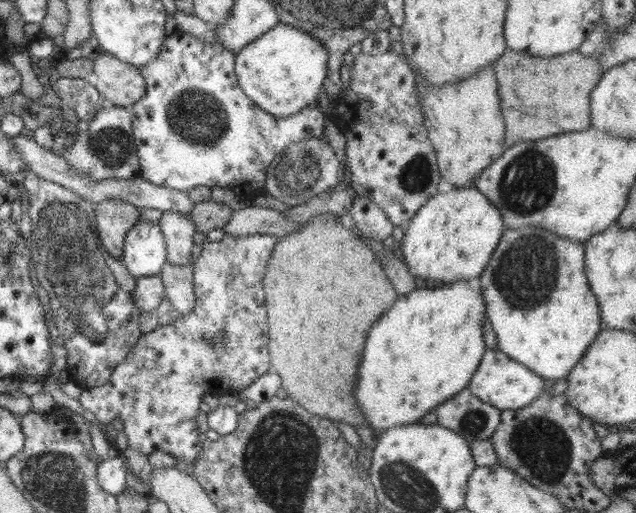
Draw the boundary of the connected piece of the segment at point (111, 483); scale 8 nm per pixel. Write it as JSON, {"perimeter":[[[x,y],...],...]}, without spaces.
{"perimeter":[[[113,456],[97,464],[97,479],[103,491],[117,496],[132,485],[133,479],[123,456]]]}

